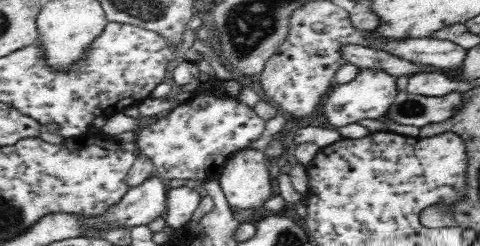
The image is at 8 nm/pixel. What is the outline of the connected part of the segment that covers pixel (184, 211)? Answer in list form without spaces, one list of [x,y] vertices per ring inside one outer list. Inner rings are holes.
[[[181,186],[169,188],[167,192],[168,207],[164,216],[166,224],[177,229],[188,222],[199,207],[202,197],[199,189]]]

